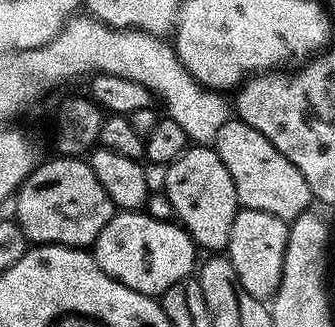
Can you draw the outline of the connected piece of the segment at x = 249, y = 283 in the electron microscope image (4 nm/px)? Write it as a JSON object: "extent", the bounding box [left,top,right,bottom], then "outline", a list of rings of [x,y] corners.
{"extent":[225,208,288,302],"outline":[[[240,208],[233,219],[225,255],[233,263],[233,271],[237,271],[239,286],[258,301],[266,302],[274,298],[275,292],[279,289],[288,228],[288,222],[277,219],[277,215],[269,215],[265,211]]]}

